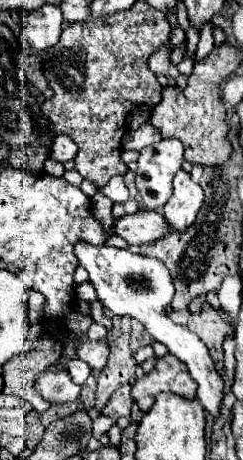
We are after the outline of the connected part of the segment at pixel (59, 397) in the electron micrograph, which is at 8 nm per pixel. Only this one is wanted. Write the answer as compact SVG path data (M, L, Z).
M64 367L52 371L46 369L40 373L40 377L34 383L38 395L42 399L46 399L50 405L60 405L60 403L68 403L68 401L76 401L80 397L82 387L74 385L74 381L70 381L70 375Z

